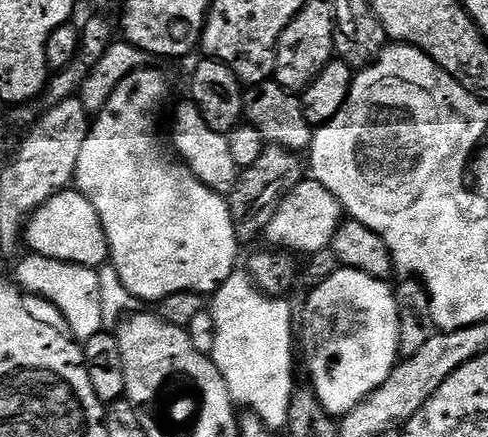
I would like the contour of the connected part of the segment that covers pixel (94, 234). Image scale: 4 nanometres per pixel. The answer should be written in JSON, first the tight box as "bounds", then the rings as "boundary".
{"bounds":[25,188,109,268],"boundary":[[[68,188],[62,190],[60,194],[55,194],[41,208],[37,208],[34,214],[27,219],[25,227],[25,246],[33,254],[39,254],[43,258],[52,258],[62,262],[70,262],[73,266],[86,266],[88,268],[102,267],[102,262],[106,263],[109,258],[109,247],[107,237],[101,228],[99,213],[89,204],[89,200],[78,189]]]}

